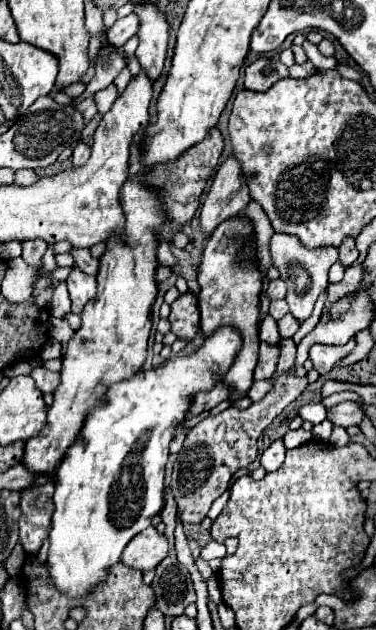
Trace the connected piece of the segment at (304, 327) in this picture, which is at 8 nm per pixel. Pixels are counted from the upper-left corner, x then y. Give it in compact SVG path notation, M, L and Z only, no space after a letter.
M324 291L320 294L320 297L318 297L315 303L312 315L306 321L304 321L304 323L301 324L298 331L292 337L295 343L300 343L302 338L306 336L308 333L310 333L310 331L312 331L312 329L314 329L314 327L317 325L321 317L325 300L326 300L326 292Z

